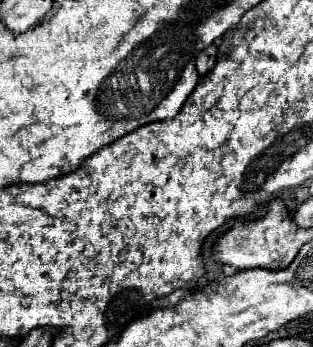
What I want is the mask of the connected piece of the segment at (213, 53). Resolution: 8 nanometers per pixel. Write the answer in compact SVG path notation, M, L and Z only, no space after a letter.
M211 44L211 46L207 46L203 52L197 54L197 62L195 62L197 72L199 72L201 76L205 76L205 74L215 66L215 62L217 62L217 46Z

